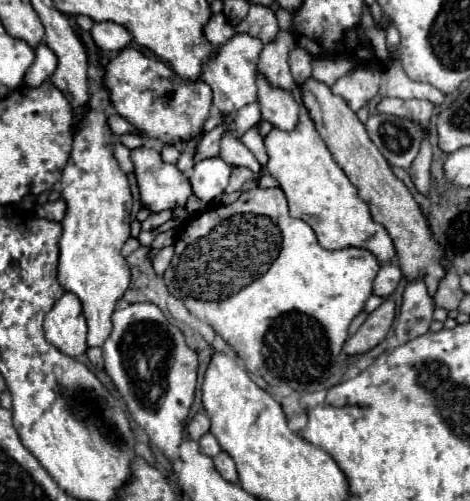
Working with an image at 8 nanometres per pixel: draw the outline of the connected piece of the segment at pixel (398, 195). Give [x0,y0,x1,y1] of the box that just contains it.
[301,78,445,296]

